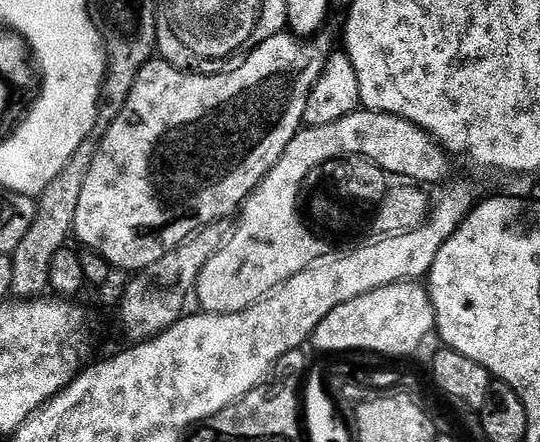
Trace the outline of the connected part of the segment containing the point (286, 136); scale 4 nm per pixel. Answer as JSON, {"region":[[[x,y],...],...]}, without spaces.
{"region":[[[274,32],[269,36],[266,36],[266,39],[263,40],[262,43],[259,44],[258,47],[255,48],[254,51],[251,52],[250,55],[247,56],[246,62],[242,62],[239,64],[235,70],[226,70],[223,74],[189,74],[186,70],[177,70],[174,66],[169,66],[166,62],[158,62],[159,60],[151,60],[148,65],[142,71],[138,73],[138,83],[134,85],[134,90],[130,94],[130,98],[126,101],[126,105],[121,107],[118,119],[115,120],[114,123],[110,126],[110,131],[106,134],[106,139],[102,142],[102,147],[98,150],[98,155],[94,158],[94,163],[90,166],[90,174],[88,170],[88,177],[82,183],[82,191],[80,192],[80,204],[78,205],[78,211],[76,212],[76,216],[74,217],[74,229],[72,231],[73,237],[76,239],[79,238],[80,241],[83,242],[87,247],[85,248],[87,251],[98,254],[99,257],[103,259],[103,261],[107,262],[110,267],[112,267],[115,271],[118,270],[130,270],[129,272],[141,272],[146,270],[152,264],[156,264],[156,260],[160,260],[164,256],[168,256],[168,252],[172,252],[177,248],[177,246],[182,245],[182,243],[188,241],[188,239],[193,238],[195,234],[200,230],[206,229],[207,226],[212,226],[218,223],[221,223],[222,218],[226,218],[230,213],[237,211],[239,207],[245,203],[246,199],[253,194],[254,189],[256,189],[259,184],[266,179],[266,177],[271,173],[270,170],[274,165],[277,164],[278,161],[281,160],[282,157],[286,154],[286,149],[289,148],[290,145],[295,145],[296,139],[299,137],[300,131],[303,129],[305,120],[306,120],[306,105],[308,104],[308,100],[310,99],[310,94],[314,90],[314,85],[318,82],[318,77],[322,75],[322,69],[326,66],[326,60],[328,57],[328,50],[325,50],[324,47],[321,46],[320,43],[314,42],[309,46],[307,39],[302,36],[295,36],[290,32]]]}

